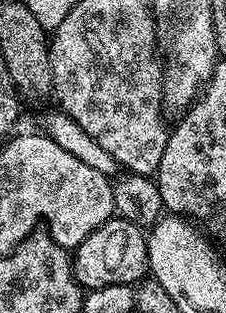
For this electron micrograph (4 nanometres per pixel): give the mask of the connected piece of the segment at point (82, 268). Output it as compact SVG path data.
M113 215L106 223L102 223L72 253L72 269L76 279L80 282L81 289L91 291L102 287L115 285L131 285L145 280L149 276L148 239L145 230L127 221L124 217Z

